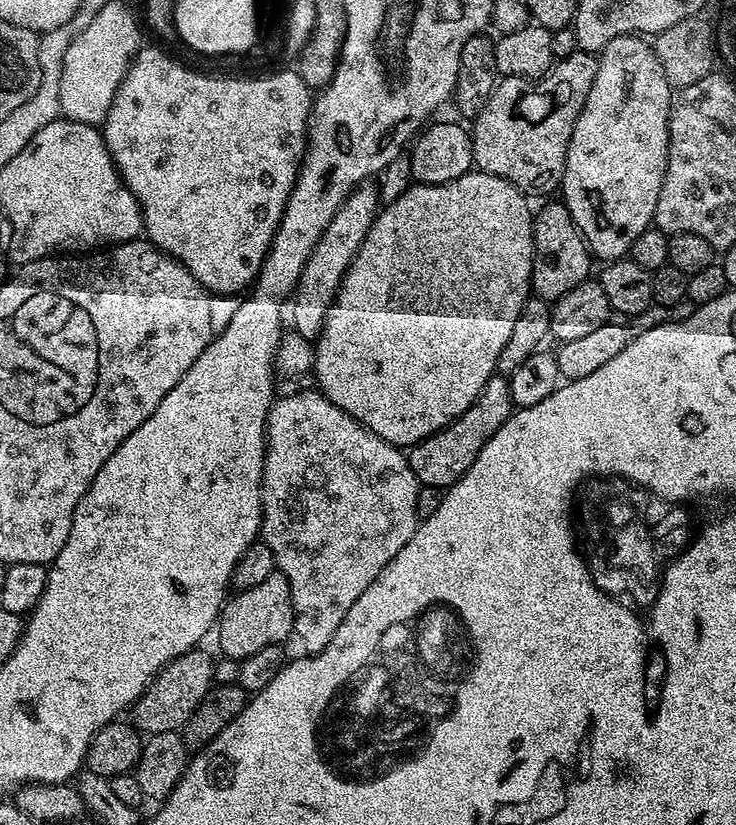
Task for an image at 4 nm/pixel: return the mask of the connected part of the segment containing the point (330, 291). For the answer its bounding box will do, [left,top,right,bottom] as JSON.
[291,182,381,341]

